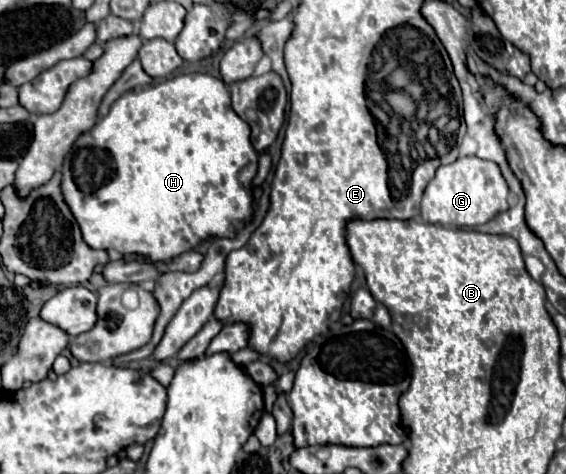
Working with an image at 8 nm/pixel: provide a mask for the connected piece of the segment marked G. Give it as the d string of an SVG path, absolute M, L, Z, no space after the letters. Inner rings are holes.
M460 157L450 165L436 171L436 177L428 183L420 215L426 223L450 225L450 227L476 227L488 223L496 213L508 209L508 185L496 163L480 157Z

